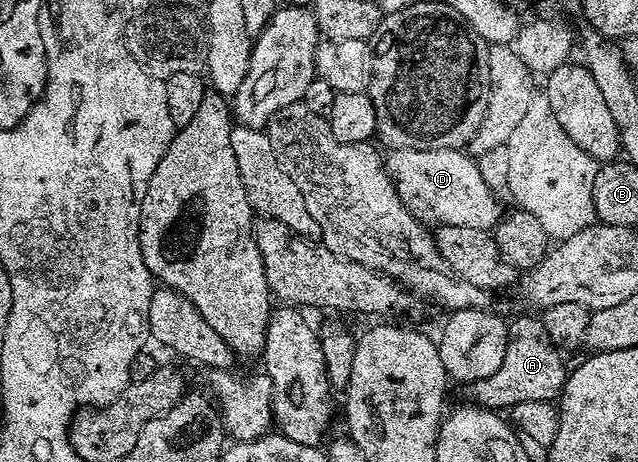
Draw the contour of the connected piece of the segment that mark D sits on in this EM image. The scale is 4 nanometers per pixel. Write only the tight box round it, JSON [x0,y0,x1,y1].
[384,149,504,231]

